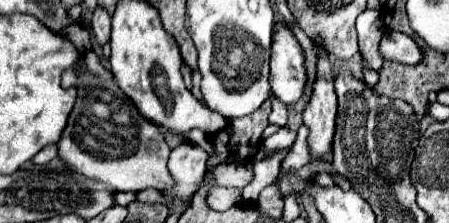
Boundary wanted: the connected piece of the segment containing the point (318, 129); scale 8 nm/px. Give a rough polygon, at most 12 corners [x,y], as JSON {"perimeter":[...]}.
{"perimeter":[[321,43],[317,79],[303,111],[311,153],[333,143],[337,95]]}

